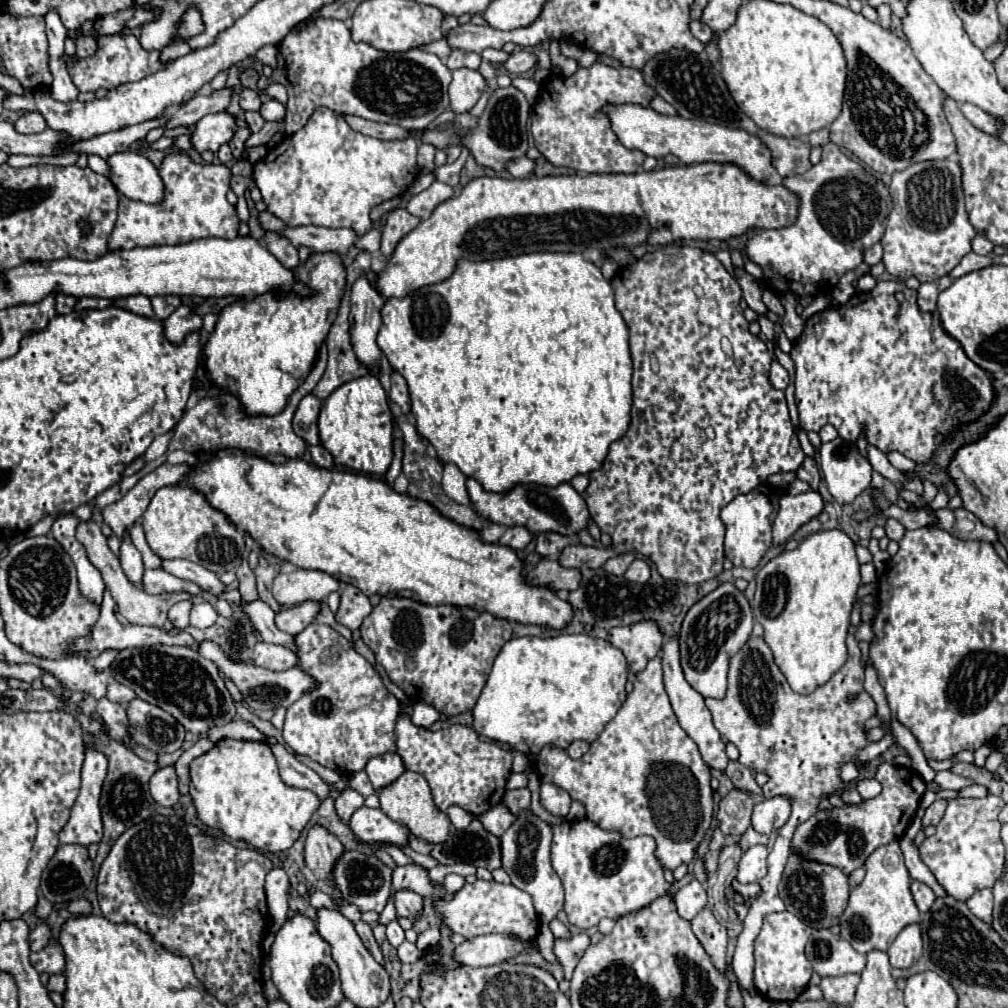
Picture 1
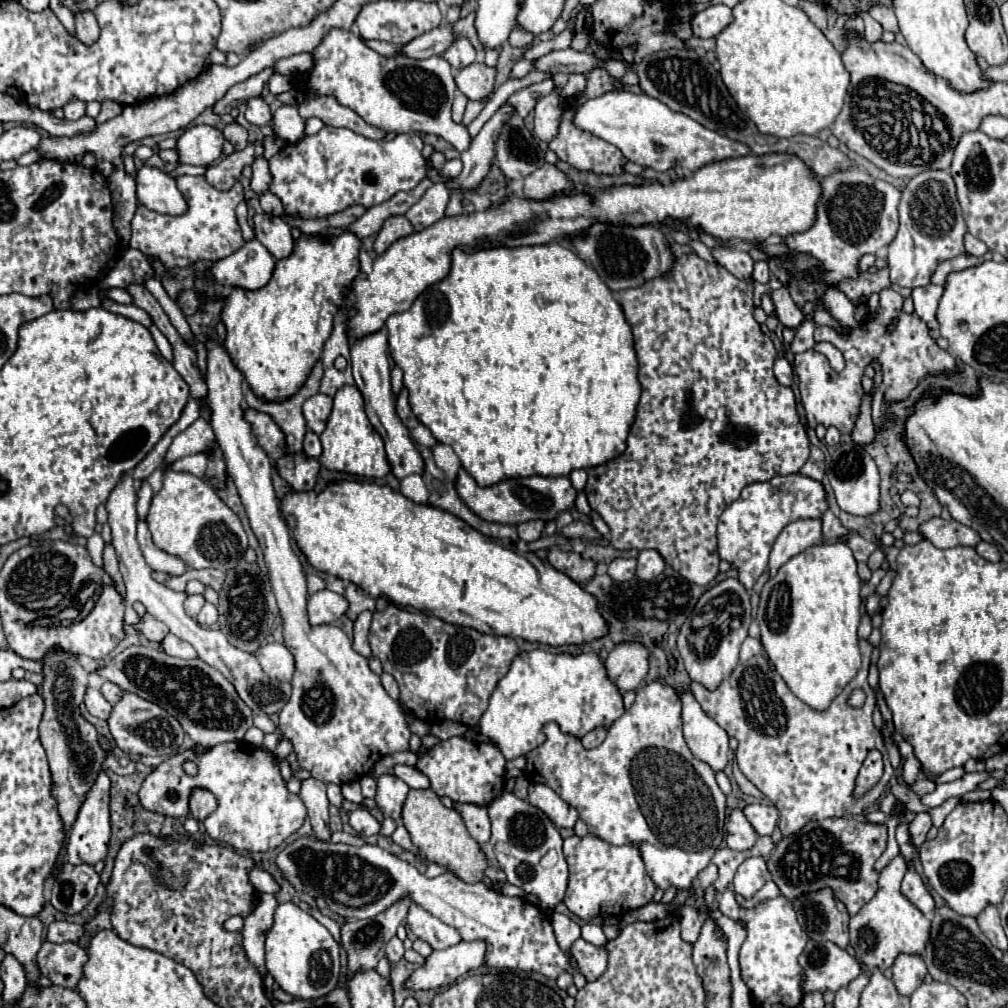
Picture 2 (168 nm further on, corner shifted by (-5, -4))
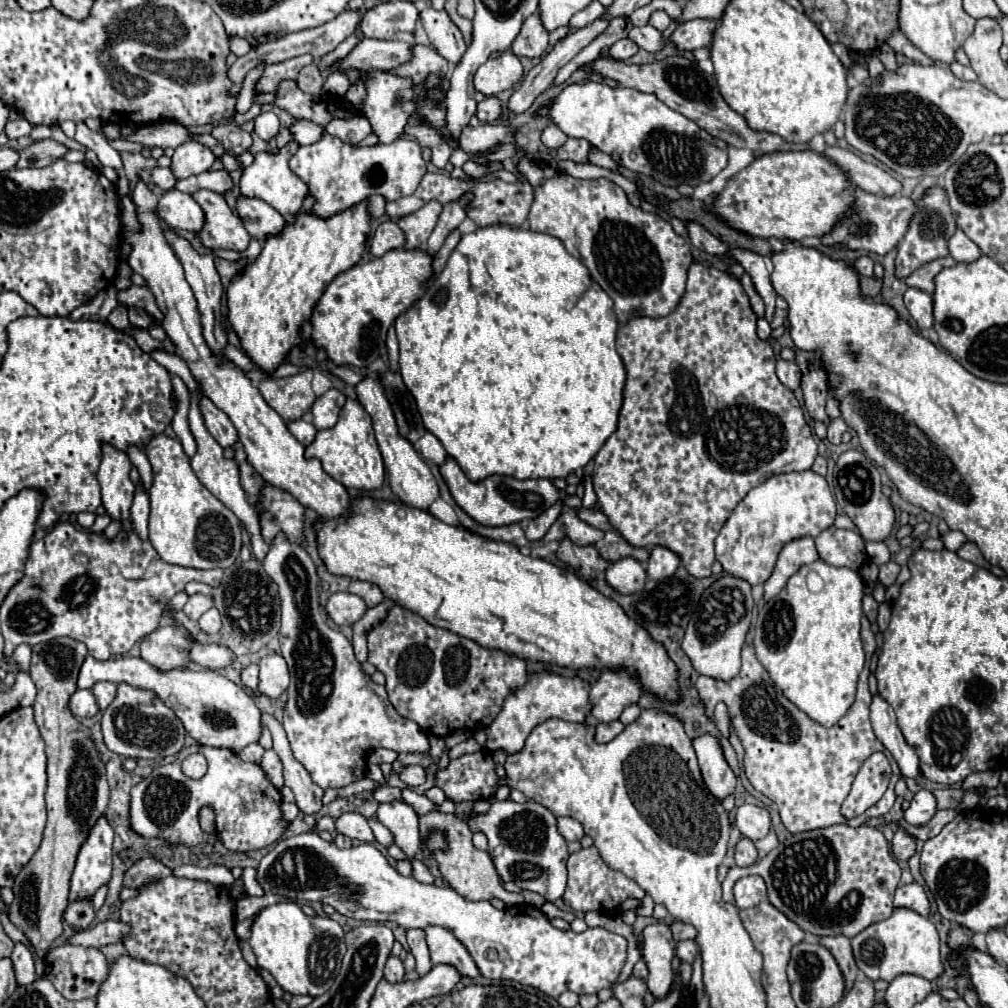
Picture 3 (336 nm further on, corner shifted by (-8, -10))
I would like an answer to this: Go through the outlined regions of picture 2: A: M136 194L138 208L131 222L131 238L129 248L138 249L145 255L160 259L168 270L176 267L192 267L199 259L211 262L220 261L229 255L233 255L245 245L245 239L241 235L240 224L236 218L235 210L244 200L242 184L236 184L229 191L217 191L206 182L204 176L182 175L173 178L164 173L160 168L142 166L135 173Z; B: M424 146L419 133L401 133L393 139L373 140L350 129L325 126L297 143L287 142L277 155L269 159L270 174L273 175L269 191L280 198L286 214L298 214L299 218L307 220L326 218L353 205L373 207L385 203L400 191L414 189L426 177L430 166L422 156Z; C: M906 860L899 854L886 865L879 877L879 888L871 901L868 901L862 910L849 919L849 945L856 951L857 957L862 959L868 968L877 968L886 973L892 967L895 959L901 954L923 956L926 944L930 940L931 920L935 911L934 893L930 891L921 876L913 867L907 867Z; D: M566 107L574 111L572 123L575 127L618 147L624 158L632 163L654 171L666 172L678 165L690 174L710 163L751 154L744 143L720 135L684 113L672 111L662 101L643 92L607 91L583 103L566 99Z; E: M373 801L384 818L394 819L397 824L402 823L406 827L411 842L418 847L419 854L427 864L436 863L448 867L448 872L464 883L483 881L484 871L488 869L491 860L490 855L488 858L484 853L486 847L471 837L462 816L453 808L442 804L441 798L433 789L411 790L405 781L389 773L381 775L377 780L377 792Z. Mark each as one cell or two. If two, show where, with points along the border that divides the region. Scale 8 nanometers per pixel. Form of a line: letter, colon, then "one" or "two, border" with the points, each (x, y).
A: two, border (175, 178), (177, 188), (187, 203), (184, 212), (172, 216), (138, 204)
B: one
C: two, border (909, 868), (900, 881), (899, 890), (929, 919)
D: one
E: two, border (411, 790), (403, 802), (400, 815), (401, 822)

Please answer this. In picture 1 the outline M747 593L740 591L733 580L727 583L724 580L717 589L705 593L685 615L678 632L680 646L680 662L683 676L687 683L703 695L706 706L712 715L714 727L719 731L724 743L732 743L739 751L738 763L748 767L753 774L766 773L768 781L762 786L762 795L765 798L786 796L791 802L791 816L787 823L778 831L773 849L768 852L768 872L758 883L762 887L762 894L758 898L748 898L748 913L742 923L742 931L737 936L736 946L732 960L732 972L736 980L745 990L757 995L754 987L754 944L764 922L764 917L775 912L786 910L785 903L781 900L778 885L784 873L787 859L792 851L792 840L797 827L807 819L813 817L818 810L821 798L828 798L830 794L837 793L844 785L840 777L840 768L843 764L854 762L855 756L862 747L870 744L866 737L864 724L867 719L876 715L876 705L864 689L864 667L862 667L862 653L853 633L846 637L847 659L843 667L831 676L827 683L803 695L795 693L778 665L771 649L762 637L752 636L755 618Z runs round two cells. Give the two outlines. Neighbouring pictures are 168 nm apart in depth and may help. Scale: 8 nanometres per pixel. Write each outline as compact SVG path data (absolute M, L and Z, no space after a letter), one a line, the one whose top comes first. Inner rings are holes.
M724 580L717 589L705 593L685 615L678 632L680 662L687 683L703 698L724 699L728 688L728 667L731 657L752 637L755 618L747 593L740 591L733 580Z
M848 633L846 646L848 656L843 667L827 683L803 695L791 689L763 636L752 636L730 659L724 699L705 698L721 740L737 747L738 763L748 767L753 774L763 772L769 776L762 786L762 795L765 798L786 796L792 807L789 820L779 829L775 845L768 852L767 875L758 881L762 894L756 899L747 899L747 917L737 936L732 960L728 961L738 984L754 995L757 995L753 978L754 944L764 917L786 910L778 885L792 851L795 831L817 813L821 798L828 798L844 786L839 778L841 766L854 762L858 751L870 744L864 724L876 715L876 705L864 689L862 653L853 633Z

